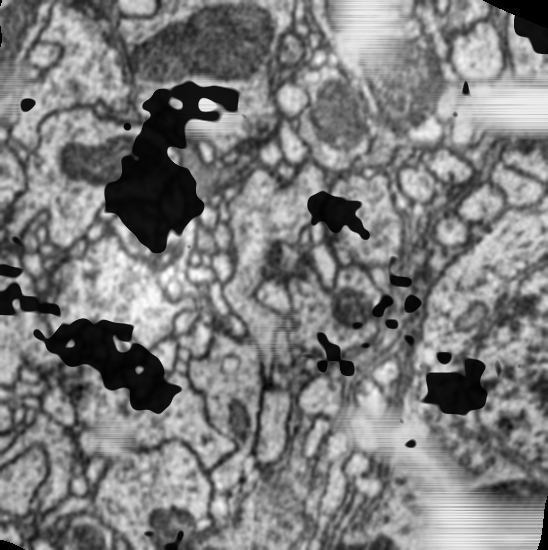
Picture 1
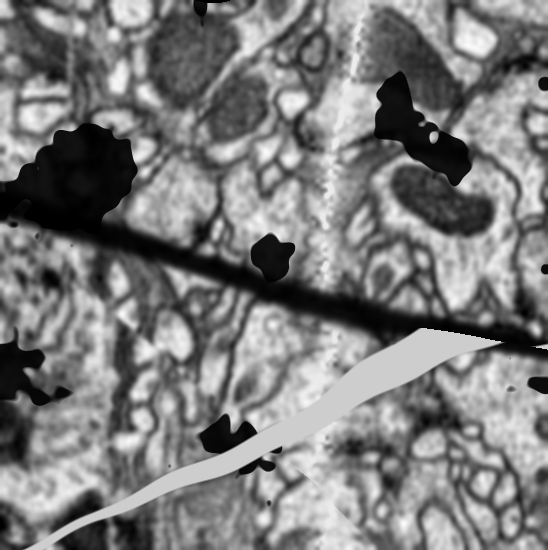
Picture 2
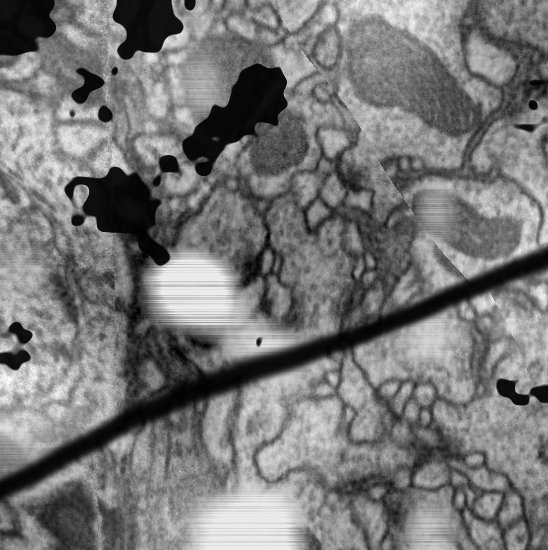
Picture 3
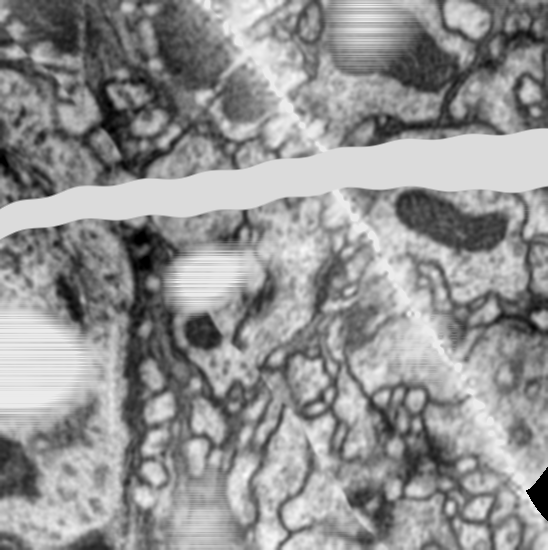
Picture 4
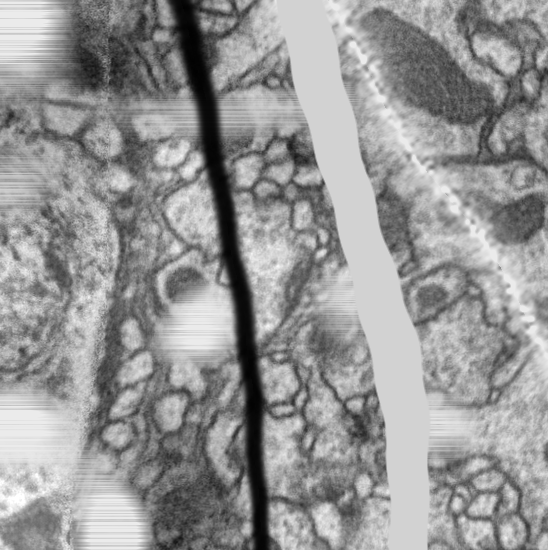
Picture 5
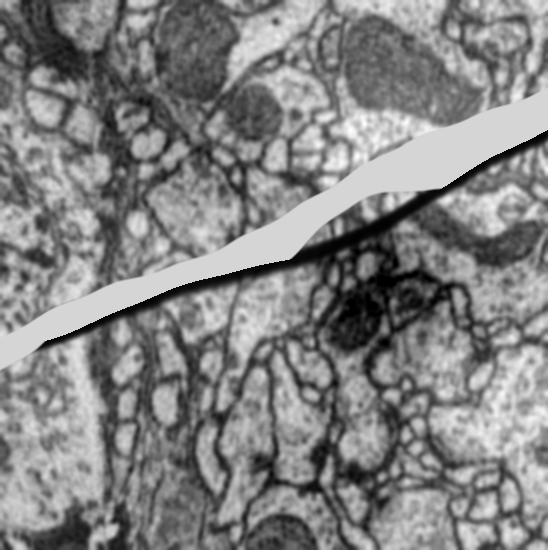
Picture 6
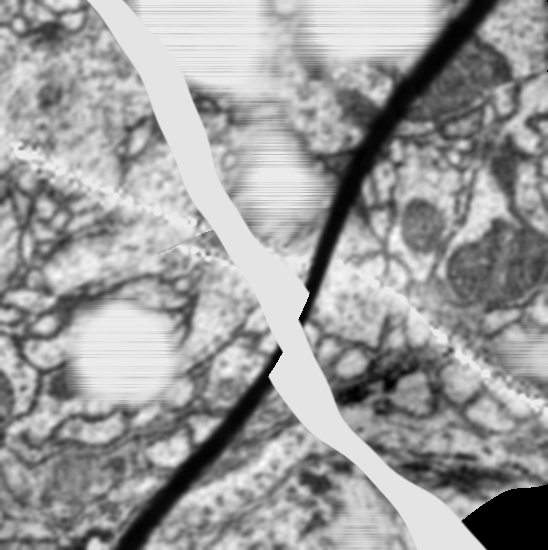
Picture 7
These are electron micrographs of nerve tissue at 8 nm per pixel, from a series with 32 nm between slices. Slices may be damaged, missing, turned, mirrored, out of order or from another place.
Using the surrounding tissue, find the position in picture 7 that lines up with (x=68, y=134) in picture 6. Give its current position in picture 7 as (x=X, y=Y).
(x=453, y=399)

